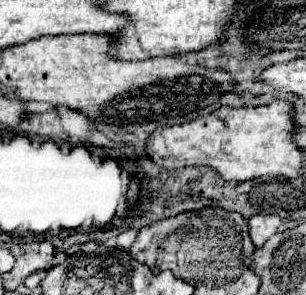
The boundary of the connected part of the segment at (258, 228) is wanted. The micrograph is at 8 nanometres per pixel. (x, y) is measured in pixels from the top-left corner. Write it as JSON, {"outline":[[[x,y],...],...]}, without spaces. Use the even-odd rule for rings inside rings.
{"outline":[[[255,215],[249,219],[249,235],[255,245],[255,249],[261,249],[265,241],[277,233],[277,227],[281,225],[277,215]]]}

